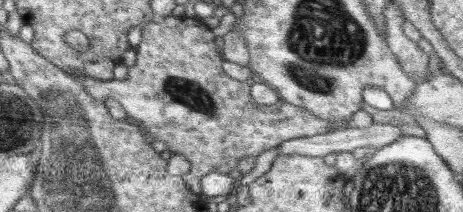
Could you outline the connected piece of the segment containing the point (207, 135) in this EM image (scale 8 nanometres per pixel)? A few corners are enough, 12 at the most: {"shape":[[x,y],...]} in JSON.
{"shape":[[161,16],[125,80],[72,75],[185,156],[186,186],[353,126],[229,77],[211,27]]}

